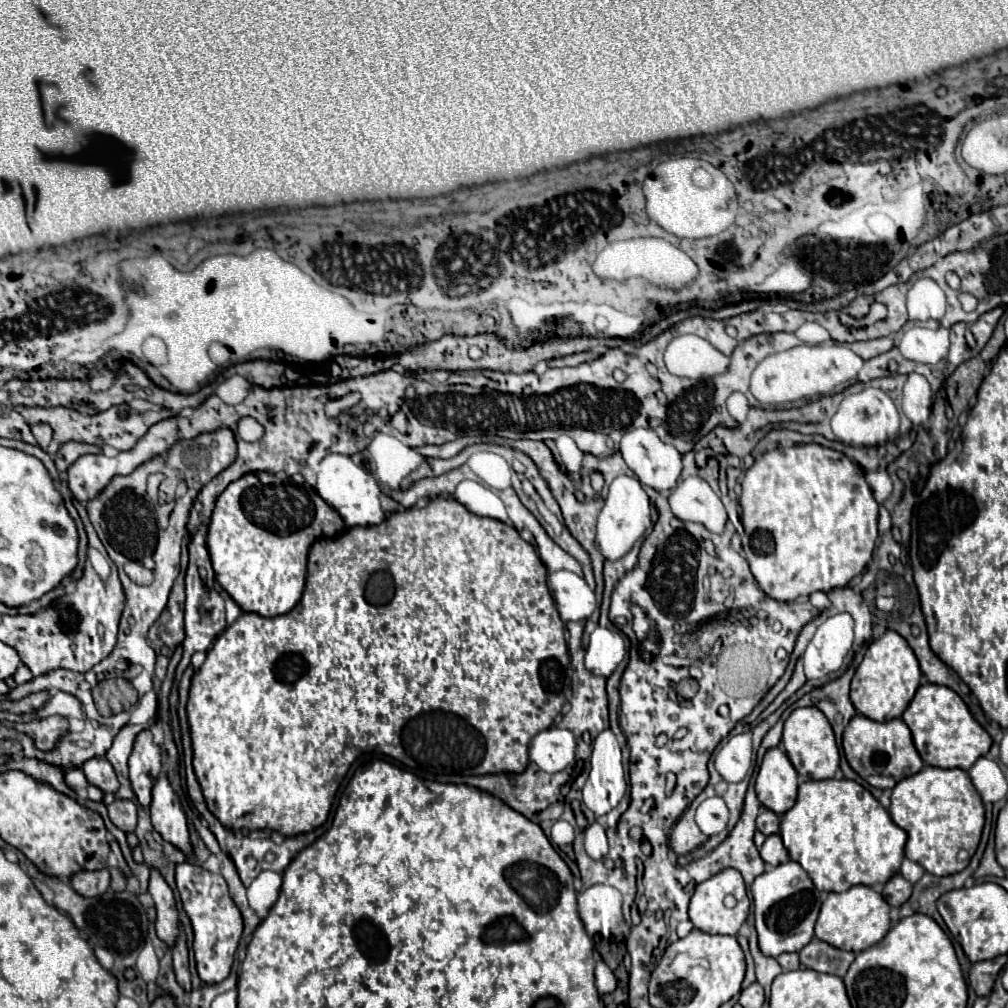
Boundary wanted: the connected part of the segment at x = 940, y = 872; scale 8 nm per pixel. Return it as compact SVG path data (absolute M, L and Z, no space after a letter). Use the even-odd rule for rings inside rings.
M924 767L916 775L898 781L892 789L888 813L908 833L906 857L938 877L966 869L978 849L984 827L982 799L964 769Z

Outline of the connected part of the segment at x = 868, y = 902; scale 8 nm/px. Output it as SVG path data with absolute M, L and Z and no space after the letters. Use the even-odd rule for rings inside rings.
M854 885L842 893L828 893L816 921L816 937L838 949L860 953L876 945L890 929L890 905L868 885Z

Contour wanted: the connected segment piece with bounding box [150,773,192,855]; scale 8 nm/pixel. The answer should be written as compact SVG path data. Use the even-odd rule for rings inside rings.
M164 773L158 775L158 779L154 781L154 787L152 787L150 817L152 817L154 829L166 841L170 841L172 845L178 845L178 849L182 849L186 855L192 855L186 815Z

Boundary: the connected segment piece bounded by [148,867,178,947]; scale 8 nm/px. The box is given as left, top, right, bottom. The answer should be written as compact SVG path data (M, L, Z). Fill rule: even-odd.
M150 867L148 893L152 895L152 899L156 903L156 911L158 911L158 919L156 919L158 937L172 947L176 941L176 935L178 935L178 927L176 927L178 913L176 913L176 905L174 905L174 893L168 887L166 879L154 867Z

